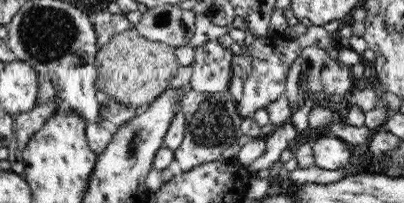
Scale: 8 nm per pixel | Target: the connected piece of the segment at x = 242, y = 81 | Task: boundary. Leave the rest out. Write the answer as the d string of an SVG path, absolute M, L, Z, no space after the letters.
M324 26L307 27L306 32L299 37L292 38L268 33L264 38L256 38L250 49L243 50L243 56L233 55L230 63L232 79L228 85L228 92L236 102L236 109L243 119L252 119L258 109L267 108L285 94L286 77L290 71L290 65L300 55L304 47L318 45L322 49L329 50L336 45L336 36L328 32Z

